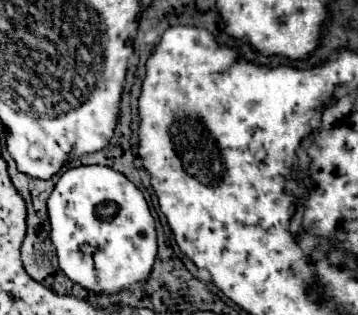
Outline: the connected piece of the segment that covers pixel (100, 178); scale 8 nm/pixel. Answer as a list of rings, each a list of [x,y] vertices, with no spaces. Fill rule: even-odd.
[[[80,165],[58,179],[50,199],[50,239],[64,275],[86,291],[112,295],[150,277],[156,259],[156,229],[140,189],[102,165]]]

